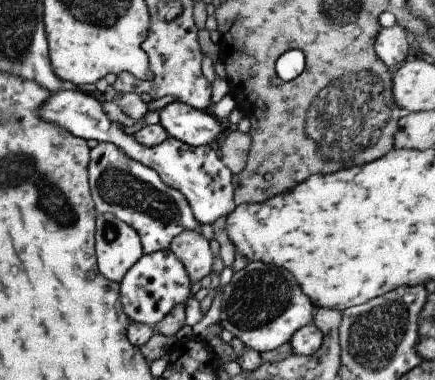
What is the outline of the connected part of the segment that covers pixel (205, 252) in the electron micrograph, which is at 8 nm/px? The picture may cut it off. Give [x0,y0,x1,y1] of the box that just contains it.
[169,231,213,285]

